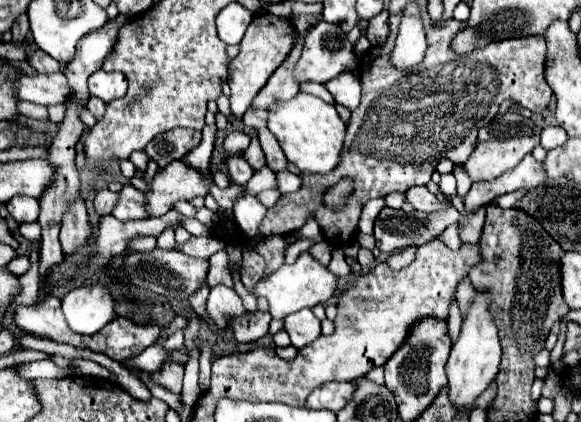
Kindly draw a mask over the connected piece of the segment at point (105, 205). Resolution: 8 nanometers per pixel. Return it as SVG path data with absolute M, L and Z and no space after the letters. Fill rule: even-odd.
M101 190L101 192L95 196L95 212L97 212L99 216L111 214L111 210L113 210L115 202L117 202L117 192Z

